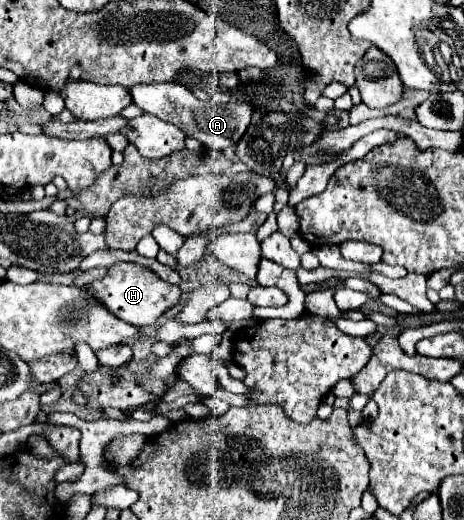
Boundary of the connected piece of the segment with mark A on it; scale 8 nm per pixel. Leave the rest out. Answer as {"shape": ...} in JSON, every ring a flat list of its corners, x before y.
{"shape":[[175,83,135,85,129,89,129,93,133,97,133,103,141,111,157,115,159,119,177,125,187,137,195,137,215,151,231,149,249,127,249,121,257,109,255,105,249,105,249,101,231,101,227,105,213,103,213,101,199,101,187,87,175,85]]}

